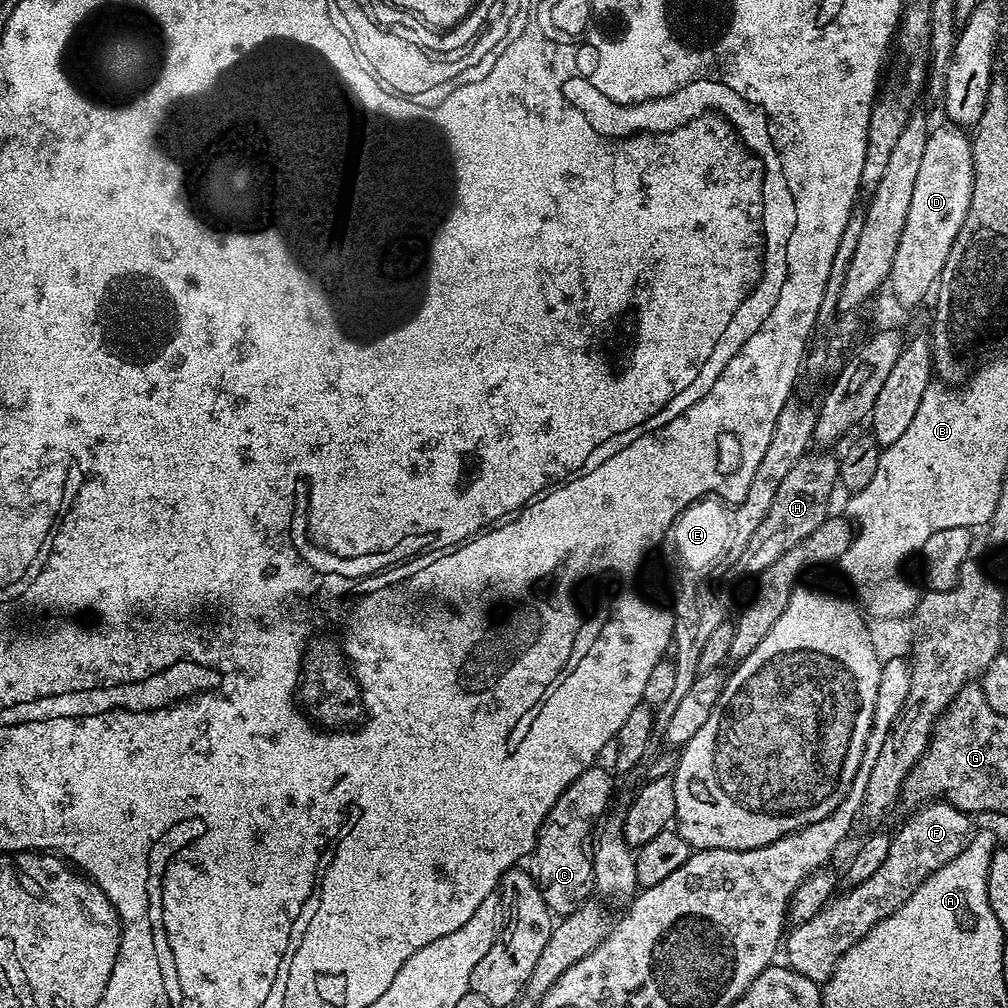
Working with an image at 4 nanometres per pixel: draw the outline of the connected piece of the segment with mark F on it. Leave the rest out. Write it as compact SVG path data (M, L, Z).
M929 802L909 816L912 817L894 832L890 854L886 854L886 862L882 862L881 868L874 870L866 882L851 885L847 889L849 892L833 895L812 918L795 925L787 933L782 944L783 955L784 952L788 955L787 967L816 983L824 983L832 976L842 954L878 922L894 914L894 910L898 910L898 906L902 906L902 902L906 902L906 898L910 898L910 894L914 894L934 870L950 863L968 845L974 832L968 821L971 820L969 813L947 802Z

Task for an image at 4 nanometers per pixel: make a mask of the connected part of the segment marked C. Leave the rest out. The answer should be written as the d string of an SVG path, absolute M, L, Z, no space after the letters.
M600 767L587 768L578 774L578 778L574 778L574 782L570 782L570 786L566 786L566 790L562 790L558 802L554 802L550 814L546 814L538 830L536 847L532 849L530 871L536 877L536 885L540 887L546 906L556 918L563 918L578 910L594 892L594 837L612 800L612 776Z

